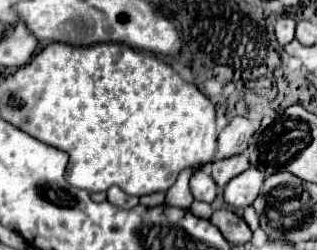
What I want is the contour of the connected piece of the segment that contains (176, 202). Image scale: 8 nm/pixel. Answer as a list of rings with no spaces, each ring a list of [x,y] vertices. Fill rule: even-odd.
[[[185,170],[181,172],[181,176],[177,176],[175,184],[167,190],[167,198],[165,198],[165,204],[167,206],[175,206],[175,208],[189,208],[191,202],[193,202],[193,196],[189,192],[189,178],[191,178],[193,172]]]

